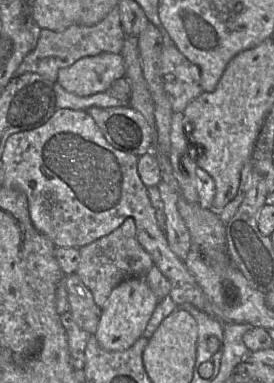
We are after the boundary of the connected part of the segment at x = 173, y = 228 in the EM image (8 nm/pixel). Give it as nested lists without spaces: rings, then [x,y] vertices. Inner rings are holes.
[[[163,180],[157,185],[164,204],[166,227],[165,234],[170,249],[182,261],[187,257],[192,242],[189,230],[177,207],[178,195]]]

